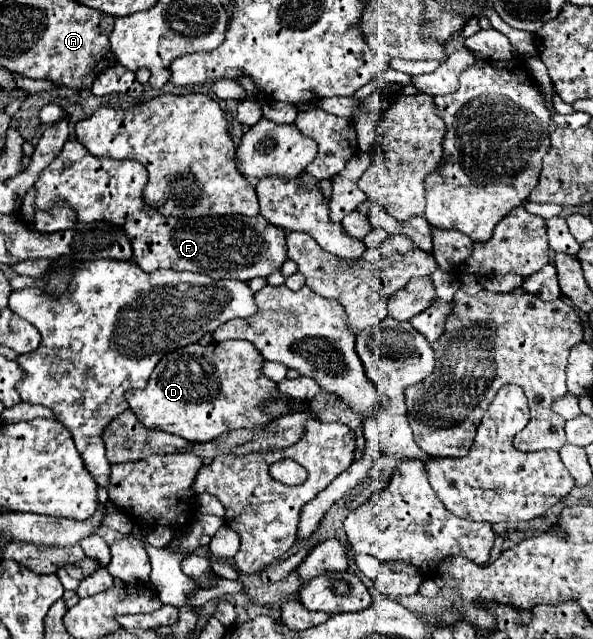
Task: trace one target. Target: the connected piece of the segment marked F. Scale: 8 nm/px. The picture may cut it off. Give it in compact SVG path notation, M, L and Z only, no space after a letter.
M67 140L59 156L39 174L35 182L35 206L41 210L53 208L57 202L67 202L71 210L77 214L79 224L91 224L91 222L109 222L117 228L121 228L133 246L135 262L145 272L155 272L161 268L171 270L187 270L187 272L199 272L207 274L215 280L219 278L231 278L249 282L255 276L267 278L273 270L281 268L287 260L287 242L285 232L277 226L273 226L269 220L259 216L203 216L203 218L187 218L185 222L177 216L163 216L155 208L149 208L143 200L143 190L147 184L147 170L135 160L113 160L113 158L101 158L93 156L79 140Z

